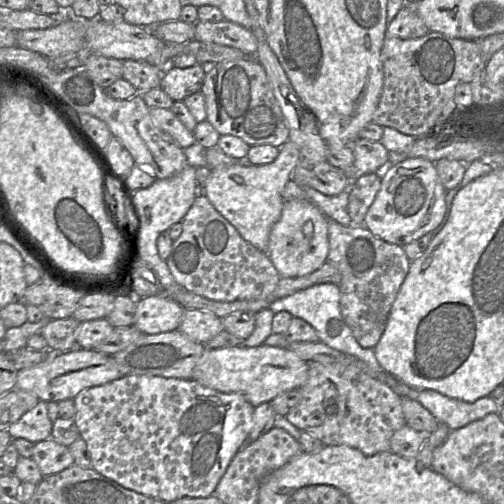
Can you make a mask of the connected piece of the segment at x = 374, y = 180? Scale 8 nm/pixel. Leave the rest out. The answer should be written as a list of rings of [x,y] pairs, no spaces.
[[[369,173],[359,177],[354,182],[348,199],[348,214],[351,225],[364,226],[365,215],[373,203],[380,187],[381,173]]]

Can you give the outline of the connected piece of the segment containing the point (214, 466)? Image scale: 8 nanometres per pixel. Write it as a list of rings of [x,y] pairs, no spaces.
[[[128,374],[82,390],[74,398],[74,421],[89,449],[92,467],[124,488],[172,503],[183,497],[208,497],[235,454],[248,442],[254,406],[236,392],[220,392],[194,379]]]

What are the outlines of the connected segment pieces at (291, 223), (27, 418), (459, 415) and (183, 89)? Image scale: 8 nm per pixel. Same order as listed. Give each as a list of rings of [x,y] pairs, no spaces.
[[[288,200],[280,219],[269,234],[267,255],[281,277],[294,278],[308,275],[319,269],[329,254],[328,218],[310,200]]]
[[[40,400],[9,427],[8,433],[13,439],[23,438],[35,444],[51,437],[52,423],[48,416],[47,402]]]
[[[384,368],[379,378],[401,398],[418,401],[437,418],[439,423],[445,423],[451,430],[482,419],[487,414],[498,413],[500,410],[500,403],[490,397],[466,402],[448,397],[435,390],[413,388],[394,375],[386,373]]]
[[[200,63],[185,68],[168,65],[164,68],[160,88],[174,101],[182,101],[201,90],[205,75]]]

